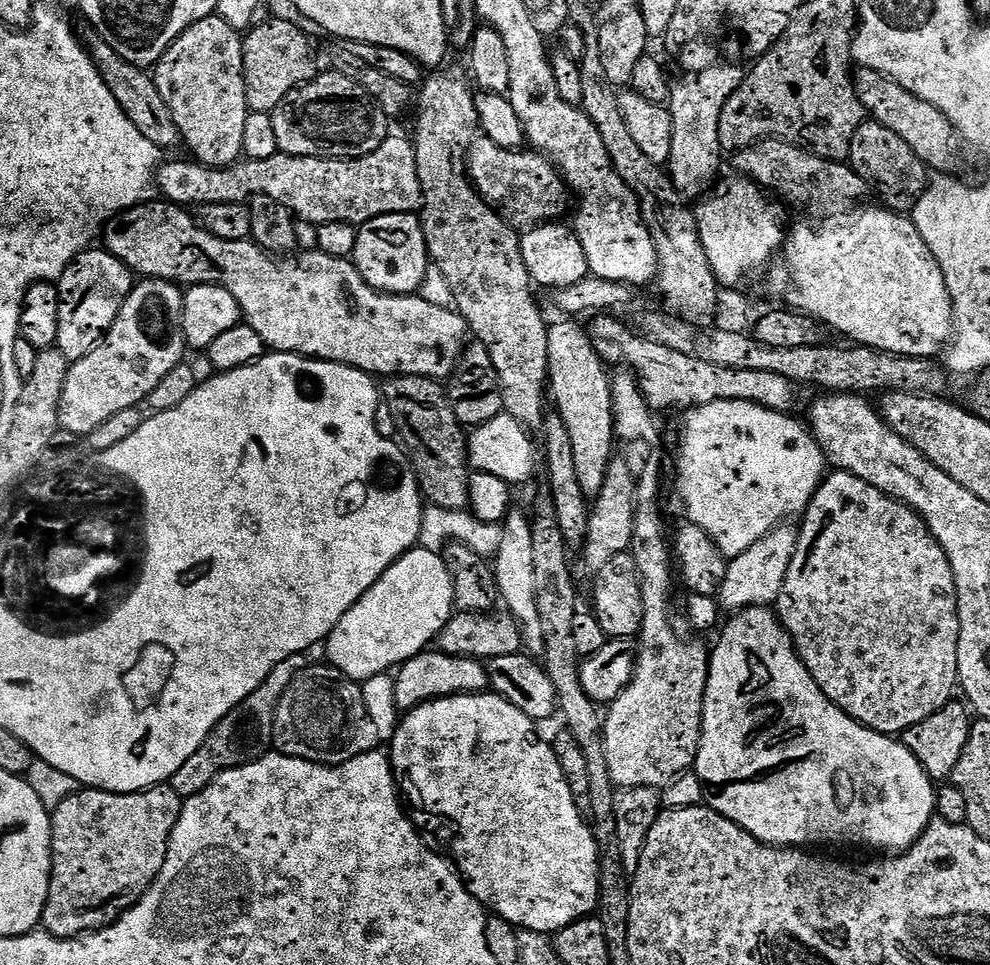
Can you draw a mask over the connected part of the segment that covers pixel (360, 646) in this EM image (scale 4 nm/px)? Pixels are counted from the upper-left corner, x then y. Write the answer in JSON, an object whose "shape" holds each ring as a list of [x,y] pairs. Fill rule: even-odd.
{"shape":[[[419,546],[414,547],[403,556],[399,556],[385,570],[382,578],[378,578],[375,586],[334,626],[326,641],[328,660],[337,668],[335,671],[341,677],[357,682],[372,680],[383,672],[391,673],[399,669],[411,656],[425,651],[453,614],[452,579],[444,565],[443,555]]]}

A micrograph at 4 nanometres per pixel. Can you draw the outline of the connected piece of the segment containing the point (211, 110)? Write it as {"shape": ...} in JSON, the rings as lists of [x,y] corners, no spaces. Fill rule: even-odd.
{"shape":[[[213,14],[191,24],[154,66],[158,94],[162,94],[166,106],[170,106],[170,114],[174,114],[183,147],[192,151],[190,156],[193,161],[205,164],[207,168],[231,168],[242,156],[242,137],[246,135],[246,118],[250,111],[246,98],[243,53],[241,33],[221,16]]]}

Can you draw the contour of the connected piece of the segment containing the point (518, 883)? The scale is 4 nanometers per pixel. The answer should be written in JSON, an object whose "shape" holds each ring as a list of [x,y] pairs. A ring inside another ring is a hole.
{"shape":[[[485,690],[485,691],[482,691],[482,692],[466,692],[466,693],[463,693],[463,694],[457,694],[457,695],[455,695],[455,696],[443,696],[443,698],[442,698],[442,699],[441,699],[441,700],[428,700],[428,701],[427,701],[427,702],[426,702],[426,703],[424,703],[424,704],[420,704],[420,705],[419,705],[419,706],[417,706],[417,707],[416,707],[416,708],[409,708],[409,709],[407,709],[407,711],[405,711],[405,712],[404,712],[404,713],[403,713],[403,716],[404,716],[404,721],[402,721],[402,722],[401,722],[401,724],[400,724],[400,725],[398,725],[398,726],[397,726],[397,728],[396,728],[396,733],[394,733],[394,734],[393,734],[393,736],[392,736],[392,752],[391,752],[391,751],[390,751],[390,759],[391,759],[391,762],[392,762],[392,774],[393,774],[393,776],[395,776],[395,778],[396,778],[396,787],[397,787],[397,789],[398,789],[398,792],[399,792],[399,795],[400,795],[400,796],[401,796],[401,797],[403,797],[403,799],[404,799],[404,800],[405,800],[405,801],[406,801],[406,804],[407,804],[407,807],[408,807],[408,808],[409,808],[409,809],[411,809],[411,808],[410,808],[410,807],[412,807],[412,808],[413,808],[413,810],[414,810],[414,811],[416,811],[416,812],[421,812],[421,814],[422,814],[422,815],[424,815],[424,816],[429,816],[429,818],[430,818],[430,819],[432,819],[432,820],[449,820],[449,822],[450,822],[450,823],[452,823],[452,824],[453,824],[453,826],[454,826],[454,827],[456,827],[456,837],[454,837],[454,838],[453,838],[453,840],[452,840],[452,856],[453,856],[453,857],[452,857],[452,856],[451,856],[451,859],[452,859],[452,860],[453,860],[453,861],[454,861],[454,867],[455,867],[455,869],[456,869],[456,871],[457,871],[457,873],[458,873],[458,875],[459,875],[459,877],[460,877],[460,879],[461,879],[461,880],[463,880],[463,881],[464,881],[464,883],[465,883],[465,884],[467,884],[467,886],[468,886],[468,893],[470,893],[470,894],[471,894],[471,896],[473,896],[473,897],[474,897],[474,898],[475,898],[475,900],[477,900],[477,901],[478,901],[478,902],[479,902],[479,903],[480,903],[480,904],[482,904],[482,905],[484,905],[484,907],[485,907],[485,909],[487,909],[487,911],[488,911],[488,912],[489,912],[489,913],[492,913],[492,914],[495,914],[495,915],[497,915],[497,916],[500,916],[500,917],[501,917],[501,918],[503,918],[503,919],[504,919],[504,920],[505,920],[505,921],[506,921],[506,922],[510,922],[510,923],[511,923],[511,924],[512,924],[512,925],[513,925],[513,926],[515,926],[515,927],[516,927],[516,928],[517,928],[517,929],[520,929],[520,930],[521,930],[521,929],[524,929],[524,930],[526,930],[526,931],[536,931],[536,932],[540,932],[540,933],[545,933],[545,934],[555,934],[555,933],[558,933],[558,932],[561,932],[561,930],[563,930],[563,928],[565,928],[565,927],[566,927],[566,926],[570,926],[570,925],[571,925],[571,924],[572,924],[572,923],[574,923],[574,921],[575,921],[575,920],[583,920],[583,919],[584,919],[584,917],[585,917],[585,916],[591,916],[591,915],[593,915],[593,913],[595,913],[595,912],[596,912],[596,911],[597,911],[597,908],[598,908],[598,905],[599,905],[599,903],[600,903],[600,899],[599,899],[599,898],[598,898],[598,890],[599,890],[599,889],[600,889],[600,851],[599,851],[599,850],[598,850],[598,846],[597,846],[597,845],[596,845],[596,839],[595,839],[595,838],[594,838],[594,834],[593,834],[593,833],[592,833],[592,829],[591,829],[591,827],[590,827],[590,824],[589,824],[589,821],[588,821],[588,820],[587,820],[587,819],[586,819],[586,816],[585,816],[585,813],[584,813],[584,812],[583,812],[583,811],[582,811],[582,808],[581,808],[581,812],[582,812],[582,813],[580,813],[580,808],[579,808],[579,806],[578,806],[578,805],[576,805],[576,804],[579,804],[579,803],[578,803],[578,797],[577,797],[577,796],[576,796],[576,795],[575,795],[575,794],[574,794],[574,793],[572,793],[572,792],[571,792],[571,790],[570,790],[570,786],[569,786],[569,785],[568,785],[568,784],[567,784],[567,776],[565,776],[565,775],[564,775],[564,774],[563,774],[563,772],[562,772],[562,767],[561,767],[561,766],[559,766],[559,762],[558,762],[558,760],[557,760],[557,759],[556,759],[556,758],[555,758],[555,752],[554,752],[554,750],[553,750],[553,749],[552,749],[552,746],[551,746],[551,743],[549,743],[549,741],[548,741],[548,740],[547,740],[547,739],[546,739],[546,740],[545,740],[545,741],[544,741],[544,740],[543,740],[543,738],[542,738],[542,737],[540,737],[540,736],[539,736],[539,734],[538,734],[538,733],[536,733],[536,728],[538,728],[538,724],[537,724],[537,721],[535,721],[535,720],[532,720],[532,719],[531,719],[531,718],[529,718],[529,717],[528,717],[528,716],[527,716],[527,715],[526,715],[526,714],[522,714],[522,710],[518,710],[518,706],[510,706],[510,702],[506,702],[506,698],[502,698],[502,697],[501,697],[501,696],[497,696],[497,695],[496,695],[496,693],[495,693],[495,692],[493,692],[493,691],[491,691],[491,690]]]}

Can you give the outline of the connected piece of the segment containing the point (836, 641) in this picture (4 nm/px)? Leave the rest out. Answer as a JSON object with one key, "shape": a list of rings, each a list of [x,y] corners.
{"shape":[[[839,470],[825,475],[819,488],[812,496],[808,507],[802,513],[804,525],[799,525],[796,537],[794,558],[790,562],[790,570],[786,570],[786,582],[782,582],[782,590],[774,601],[774,611],[780,618],[780,625],[792,636],[796,653],[810,670],[814,682],[826,694],[828,700],[833,700],[847,716],[853,716],[859,724],[872,728],[876,732],[895,737],[902,734],[910,726],[930,718],[942,706],[953,699],[952,691],[958,688],[958,602],[954,590],[954,574],[950,570],[950,562],[942,550],[942,546],[932,536],[931,530],[924,525],[923,518],[913,508],[900,503],[892,496],[882,494],[870,482],[862,482],[849,472]]]}

